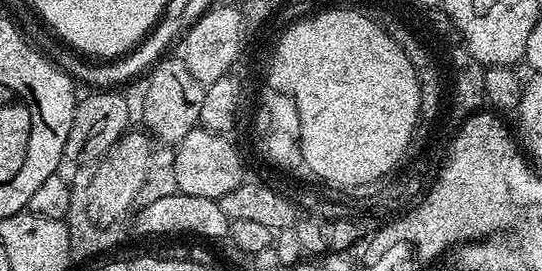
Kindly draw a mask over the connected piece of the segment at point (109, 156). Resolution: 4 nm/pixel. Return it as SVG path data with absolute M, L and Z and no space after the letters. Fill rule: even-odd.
M127 131L120 139L110 147L108 153L100 161L90 164L88 168L77 178L72 178L71 207L67 224L69 226L69 238L78 250L81 249L109 249L117 245L125 237L125 232L131 229L137 214L143 211L143 207L151 207L155 199L163 199L167 195L177 192L175 183L175 149L172 145L165 144L159 138L148 132L133 133Z

